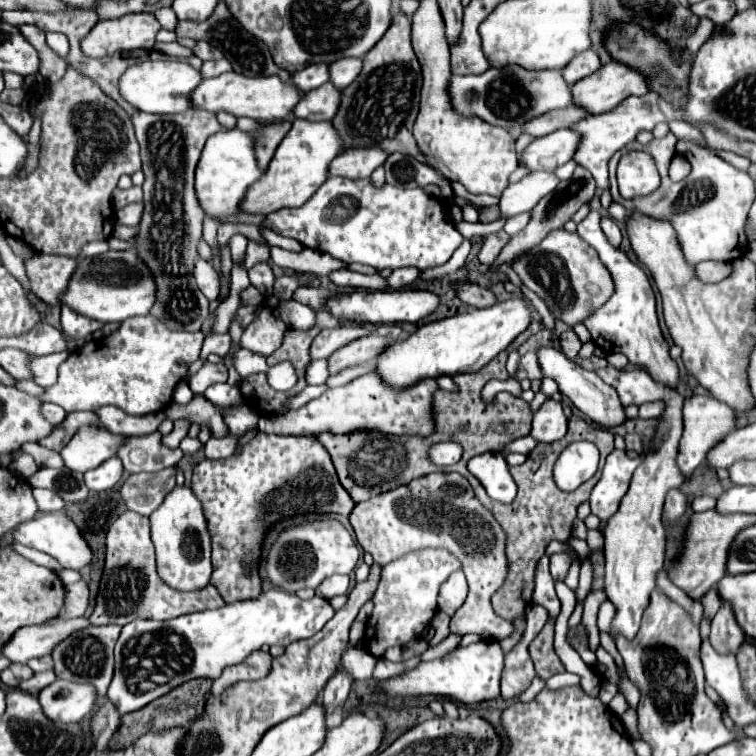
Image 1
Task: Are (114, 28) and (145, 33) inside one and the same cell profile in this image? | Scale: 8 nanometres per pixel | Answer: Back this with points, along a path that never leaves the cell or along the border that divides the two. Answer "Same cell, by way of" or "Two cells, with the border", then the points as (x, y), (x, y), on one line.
Same cell, by way of (134, 41)

